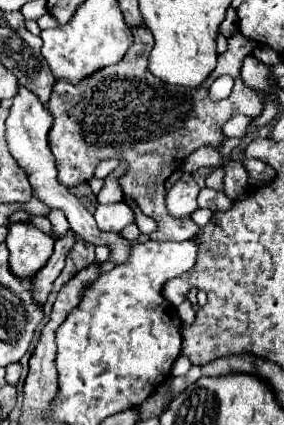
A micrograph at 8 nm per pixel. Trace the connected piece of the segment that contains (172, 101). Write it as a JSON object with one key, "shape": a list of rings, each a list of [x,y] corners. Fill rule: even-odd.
{"shape":[[[145,23],[133,29],[137,33],[137,45],[133,45],[123,61],[103,67],[83,79],[83,83],[67,83],[57,79],[51,99],[47,103],[53,115],[53,127],[49,131],[49,147],[55,155],[59,181],[65,187],[85,183],[93,177],[95,167],[105,159],[129,161],[129,171],[121,179],[121,189],[131,197],[137,207],[159,223],[157,233],[149,235],[153,241],[185,241],[199,233],[193,221],[175,219],[165,207],[165,181],[183,165],[183,161],[203,145],[219,147],[223,141],[223,123],[237,111],[247,117],[257,117],[263,111],[263,97],[251,91],[239,75],[243,59],[255,49],[255,41],[241,33],[229,37],[229,47],[217,57],[215,71],[203,81],[201,87],[171,87],[161,79],[155,79],[147,69],[147,59],[153,47],[153,35]],[[219,75],[231,75],[235,81],[233,93],[215,103],[207,97],[209,85]],[[167,95],[167,99],[165,99]]]}

